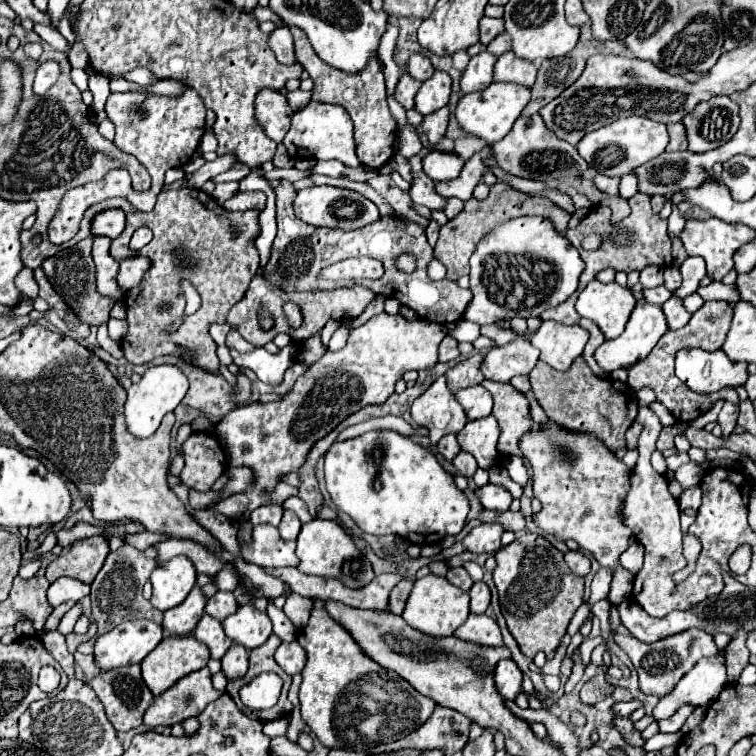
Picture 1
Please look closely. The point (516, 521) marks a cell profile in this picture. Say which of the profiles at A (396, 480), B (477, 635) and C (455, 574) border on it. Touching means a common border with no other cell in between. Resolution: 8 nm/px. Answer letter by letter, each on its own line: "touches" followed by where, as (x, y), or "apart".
A: touches (468, 501)
B: apart
C: apart

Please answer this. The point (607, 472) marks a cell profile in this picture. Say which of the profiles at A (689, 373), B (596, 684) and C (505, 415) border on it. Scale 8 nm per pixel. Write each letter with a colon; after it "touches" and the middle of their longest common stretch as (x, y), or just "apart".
A: apart
B: apart
C: touches (519, 444)

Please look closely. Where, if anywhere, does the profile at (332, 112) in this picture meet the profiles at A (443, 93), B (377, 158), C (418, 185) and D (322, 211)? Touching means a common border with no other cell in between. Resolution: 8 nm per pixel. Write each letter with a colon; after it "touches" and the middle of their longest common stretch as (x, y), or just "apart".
A: apart
B: touches (351, 121)
C: apart
D: apart

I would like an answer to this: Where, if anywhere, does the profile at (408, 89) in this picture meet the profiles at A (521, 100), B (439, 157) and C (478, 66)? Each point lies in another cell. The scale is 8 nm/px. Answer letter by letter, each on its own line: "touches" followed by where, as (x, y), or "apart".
A: apart
B: apart
C: apart

